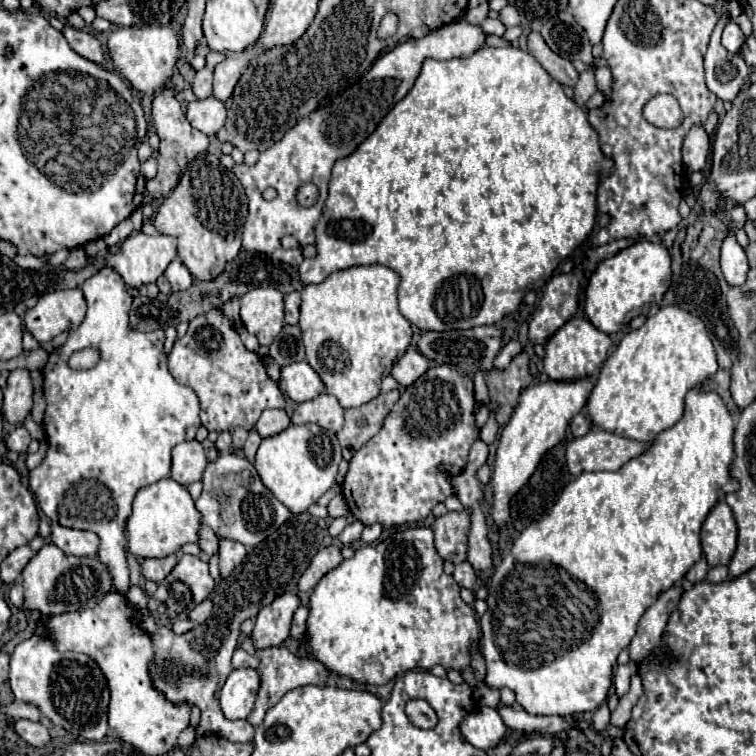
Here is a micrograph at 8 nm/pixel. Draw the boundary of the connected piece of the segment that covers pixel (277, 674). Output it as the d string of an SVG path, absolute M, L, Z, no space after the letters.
M244 638L242 642L242 648L254 656L260 658L260 666L258 666L258 672L262 674L262 686L260 686L260 692L258 692L258 698L256 698L254 712L250 714L249 722L252 726L256 727L262 723L264 714L266 714L268 708L271 708L290 690L298 688L298 686L324 686L326 684L326 668L318 662L318 660L312 660L312 658L300 658L296 654L292 654L286 646L278 646L278 648L266 648L266 650L254 650L250 638Z

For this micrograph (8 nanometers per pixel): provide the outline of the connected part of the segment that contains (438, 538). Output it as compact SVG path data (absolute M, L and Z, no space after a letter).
M468 510L448 512L432 524L434 530L434 548L442 560L450 560L452 564L460 564L466 560L466 534L470 528Z

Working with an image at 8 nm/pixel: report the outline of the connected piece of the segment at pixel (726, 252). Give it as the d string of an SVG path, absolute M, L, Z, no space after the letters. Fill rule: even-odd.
M728 234L724 244L722 244L720 266L722 266L724 278L730 286L738 286L738 284L746 282L748 260L746 260L746 254L744 254L742 246L736 242L736 238L732 234Z

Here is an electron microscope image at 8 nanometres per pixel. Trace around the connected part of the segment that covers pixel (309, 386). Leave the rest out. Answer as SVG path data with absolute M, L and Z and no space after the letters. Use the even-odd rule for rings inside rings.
M294 362L282 368L280 390L294 402L306 402L324 392L324 384L308 362Z

